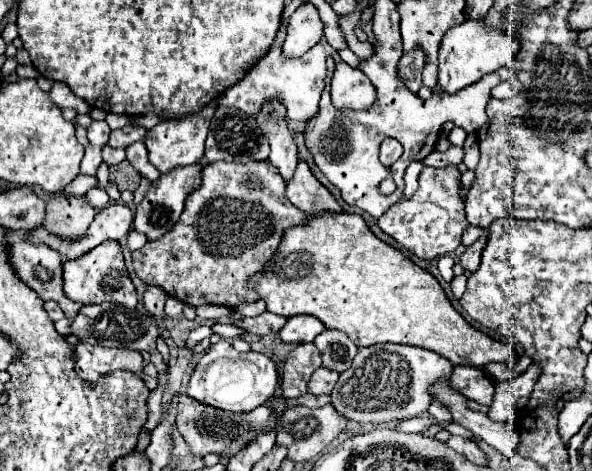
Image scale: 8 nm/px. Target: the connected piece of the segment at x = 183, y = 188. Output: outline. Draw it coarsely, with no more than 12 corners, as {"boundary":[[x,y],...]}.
{"boundary":[[202,166],[174,168],[136,206],[134,230],[158,240],[178,222]]}

